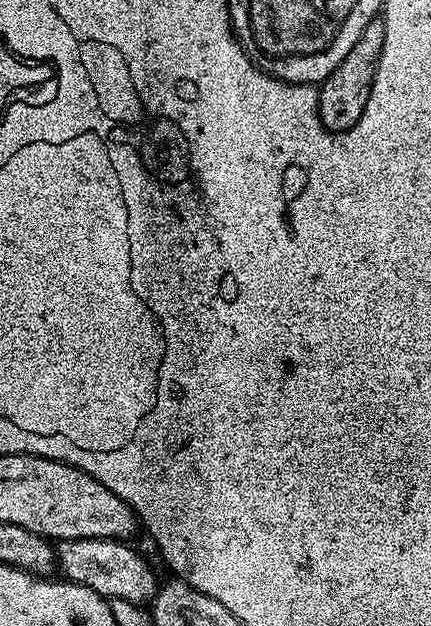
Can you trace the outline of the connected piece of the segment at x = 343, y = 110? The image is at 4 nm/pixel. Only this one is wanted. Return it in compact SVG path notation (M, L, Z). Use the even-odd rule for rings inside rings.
M383 19L371 20L358 42L350 49L350 54L338 62L338 66L324 83L319 85L320 93L320 121L327 131L345 132L350 130L362 118L362 110L366 110L366 102L370 98L372 83L378 70L378 62L382 58L384 43L388 37L388 29Z

